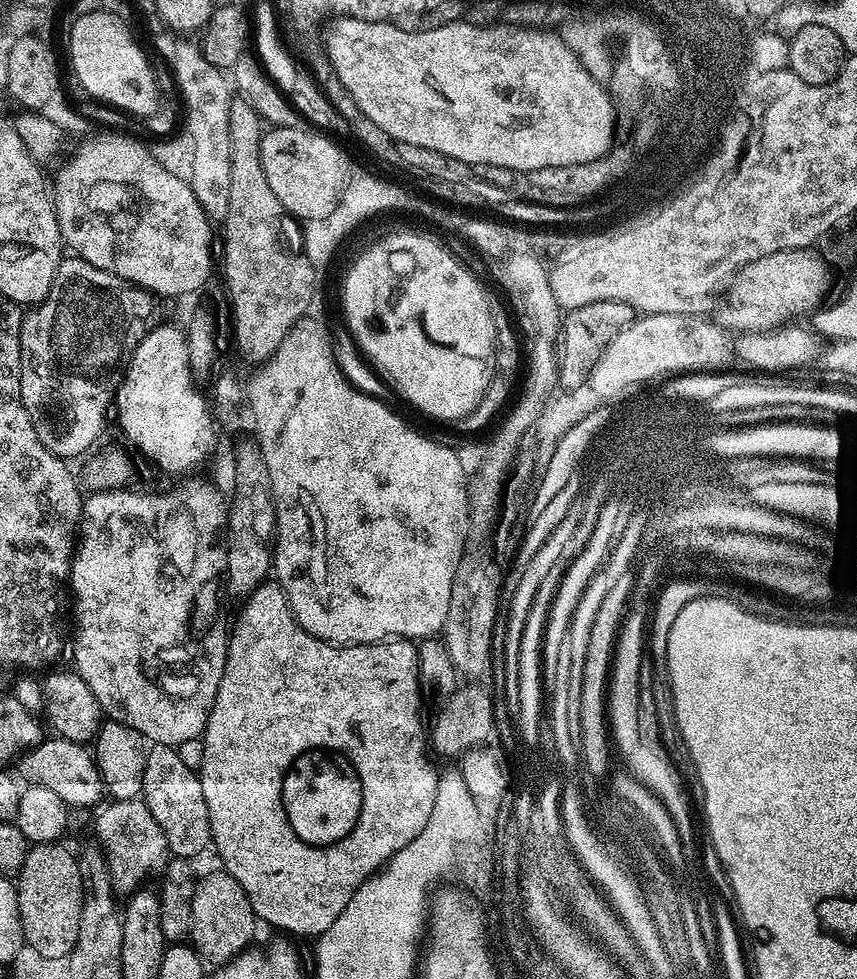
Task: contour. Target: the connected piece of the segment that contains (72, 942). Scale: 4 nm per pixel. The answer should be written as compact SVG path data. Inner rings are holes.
M60 842L31 845L26 862L22 862L22 870L15 881L25 945L42 958L57 962L69 956L78 942L78 922L84 901L77 853L62 845Z

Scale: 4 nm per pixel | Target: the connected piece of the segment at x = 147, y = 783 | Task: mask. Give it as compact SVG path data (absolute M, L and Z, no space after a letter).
M152 744L148 748L142 798L150 814L154 814L154 822L166 834L169 853L176 858L196 858L204 847L212 844L210 814L206 810L206 798L202 798L199 775L176 752L179 751L167 744Z

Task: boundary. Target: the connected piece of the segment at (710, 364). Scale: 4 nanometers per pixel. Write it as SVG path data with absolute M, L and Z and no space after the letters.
M650 312L637 315L632 323L614 334L614 338L588 369L587 384L596 393L607 398L628 382L647 385L673 374L719 373L725 367L723 364L733 363L734 352L730 347L730 340L724 337L724 332L718 325L692 315L696 314Z

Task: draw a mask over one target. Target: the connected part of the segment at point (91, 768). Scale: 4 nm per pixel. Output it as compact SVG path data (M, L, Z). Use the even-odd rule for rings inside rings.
M46 738L38 746L23 753L18 762L18 775L25 785L46 786L46 790L58 794L58 798L62 798L62 802L71 807L92 808L99 805L100 796L105 795L100 771L96 769L95 755L83 744L59 738Z

